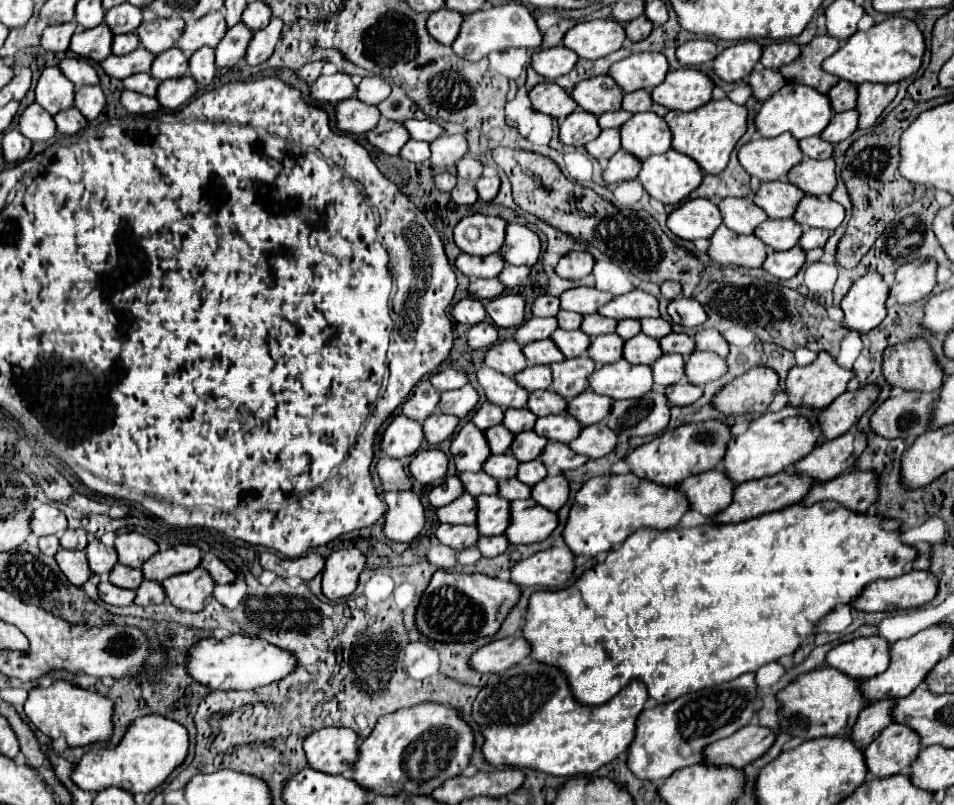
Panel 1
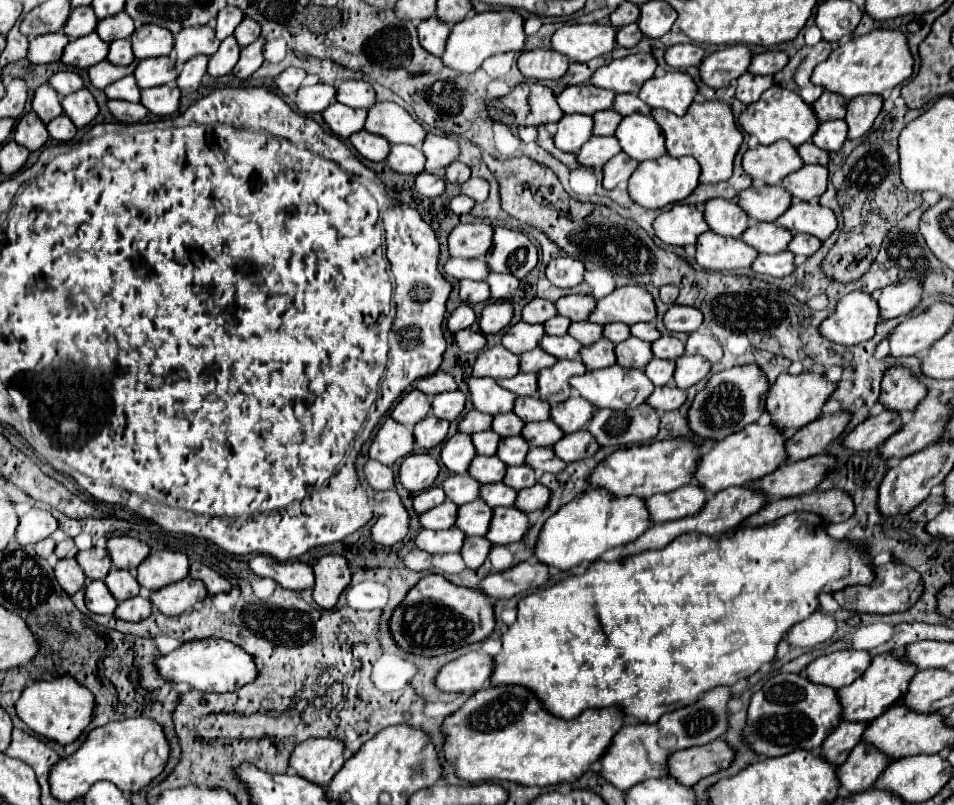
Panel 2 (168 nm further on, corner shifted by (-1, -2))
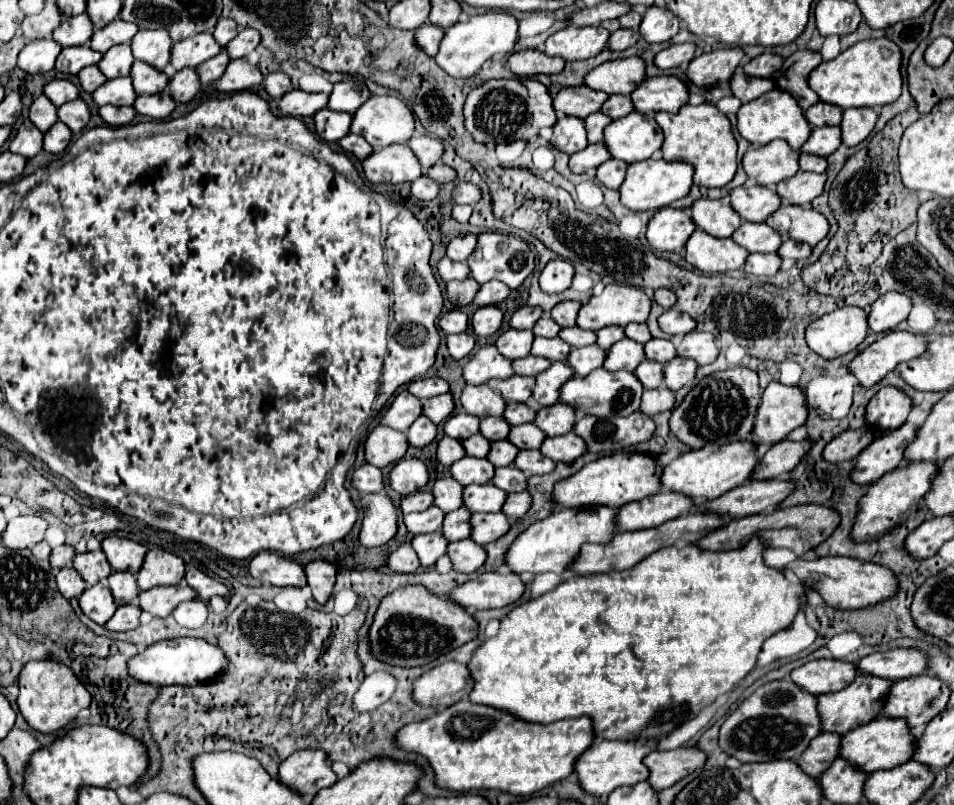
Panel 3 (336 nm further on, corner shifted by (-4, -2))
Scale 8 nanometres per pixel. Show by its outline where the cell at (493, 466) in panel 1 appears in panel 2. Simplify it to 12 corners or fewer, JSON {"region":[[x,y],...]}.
{"region":[[475,456],[467,474],[481,484],[501,482],[505,464],[497,456]]}

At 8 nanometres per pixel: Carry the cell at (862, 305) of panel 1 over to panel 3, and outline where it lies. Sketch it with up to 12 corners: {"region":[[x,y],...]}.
{"region":[[838,308],[806,328],[822,358],[844,356],[868,336],[866,310]]}

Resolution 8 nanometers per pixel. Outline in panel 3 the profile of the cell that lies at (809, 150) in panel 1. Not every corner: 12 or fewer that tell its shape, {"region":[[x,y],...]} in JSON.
{"region":[[800,152],[800,170],[824,172],[826,158]]}

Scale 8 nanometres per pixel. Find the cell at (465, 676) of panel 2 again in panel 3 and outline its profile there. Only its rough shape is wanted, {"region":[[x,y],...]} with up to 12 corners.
{"region":[[444,662],[414,682],[414,700],[450,706],[472,692],[468,664]]}

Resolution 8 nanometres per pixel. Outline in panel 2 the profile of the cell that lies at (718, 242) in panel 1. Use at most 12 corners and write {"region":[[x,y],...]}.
{"region":[[711,230],[697,238],[697,264],[711,272],[749,268],[757,252]]}

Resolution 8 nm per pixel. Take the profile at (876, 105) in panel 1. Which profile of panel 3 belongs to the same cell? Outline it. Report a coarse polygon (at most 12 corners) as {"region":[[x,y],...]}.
{"region":[[850,108],[842,118],[842,144],[860,144],[874,128],[874,108]]}

